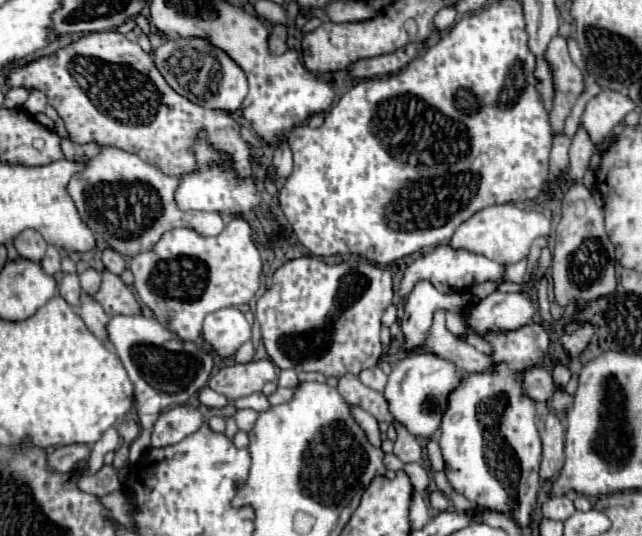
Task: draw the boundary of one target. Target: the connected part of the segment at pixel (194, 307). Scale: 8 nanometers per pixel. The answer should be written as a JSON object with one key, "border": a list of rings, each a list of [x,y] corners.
{"border":[[[231,219],[231,223],[223,229],[217,237],[199,237],[195,231],[187,229],[175,229],[167,231],[159,243],[145,253],[139,253],[131,259],[129,269],[133,271],[133,287],[139,297],[139,301],[149,307],[155,315],[155,319],[165,325],[169,331],[179,335],[183,341],[197,341],[201,337],[201,323],[205,315],[223,309],[223,307],[237,307],[247,305],[257,289],[259,289],[259,277],[263,271],[263,261],[257,249],[257,237],[253,227],[243,219]]]}

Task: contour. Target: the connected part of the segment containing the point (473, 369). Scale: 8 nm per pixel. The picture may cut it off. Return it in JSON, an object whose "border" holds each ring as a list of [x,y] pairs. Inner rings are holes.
{"border":[[[439,311],[435,315],[435,323],[431,327],[431,335],[427,337],[427,343],[419,347],[419,351],[435,351],[435,355],[443,355],[445,359],[451,359],[459,369],[467,373],[487,373],[495,369],[493,361],[493,347],[485,339],[477,339],[477,347],[461,341],[459,337],[451,335],[445,327],[445,311]]]}

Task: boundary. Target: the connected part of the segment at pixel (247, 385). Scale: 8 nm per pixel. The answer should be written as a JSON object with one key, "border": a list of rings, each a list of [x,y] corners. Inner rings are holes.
{"border":[[[269,359],[251,361],[247,365],[231,365],[219,369],[217,375],[211,375],[207,385],[225,395],[229,401],[261,391],[267,381],[275,381],[275,365]]]}

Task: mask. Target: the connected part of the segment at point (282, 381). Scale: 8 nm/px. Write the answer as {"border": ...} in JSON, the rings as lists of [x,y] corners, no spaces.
{"border":[[[287,369],[287,371],[281,371],[279,373],[279,387],[295,387],[299,383],[297,379],[297,373],[293,369]]]}

